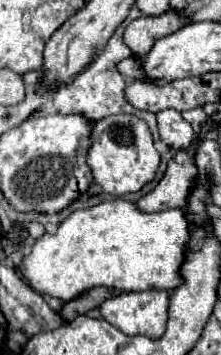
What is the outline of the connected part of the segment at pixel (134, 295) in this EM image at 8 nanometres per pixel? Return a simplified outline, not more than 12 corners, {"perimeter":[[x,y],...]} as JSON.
{"perimeter":[[169,292],[107,298],[99,310],[129,336],[161,338]]}

